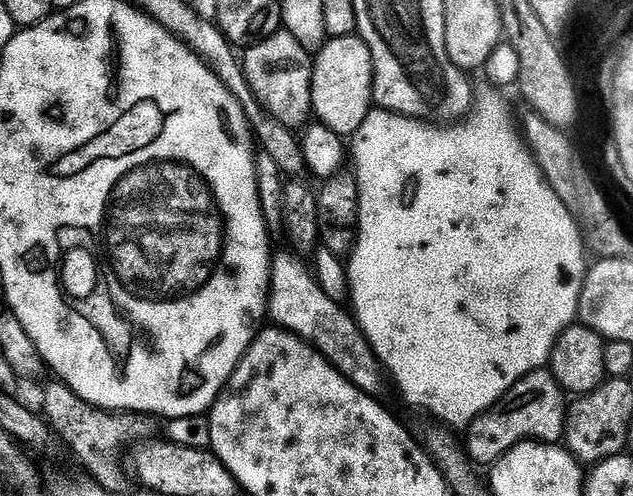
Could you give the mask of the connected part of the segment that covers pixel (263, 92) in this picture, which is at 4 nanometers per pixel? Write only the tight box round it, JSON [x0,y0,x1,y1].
[242,30,313,121]

